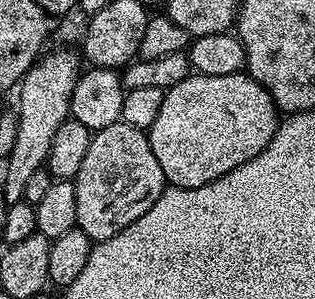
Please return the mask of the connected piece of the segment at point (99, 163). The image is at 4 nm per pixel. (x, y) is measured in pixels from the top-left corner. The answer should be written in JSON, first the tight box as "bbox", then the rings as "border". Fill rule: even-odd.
{"bbox":[73,121,166,241],"border":[[[120,121],[107,125],[94,134],[73,183],[77,226],[94,241],[115,237],[131,221],[143,217],[159,201],[166,186],[163,169],[151,153],[148,134]]]}

